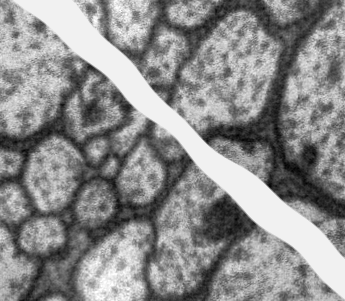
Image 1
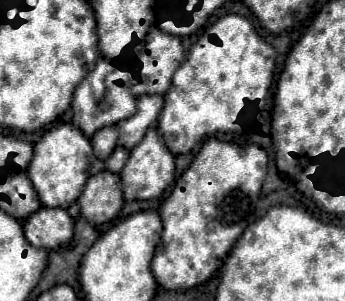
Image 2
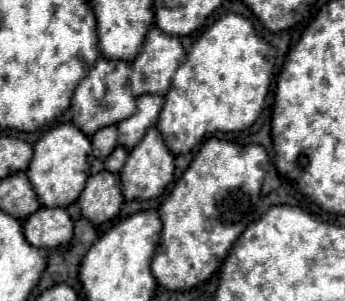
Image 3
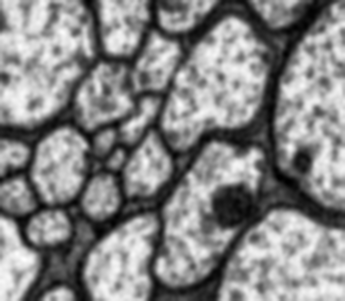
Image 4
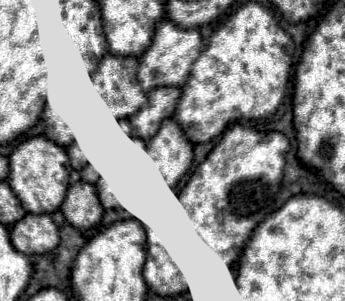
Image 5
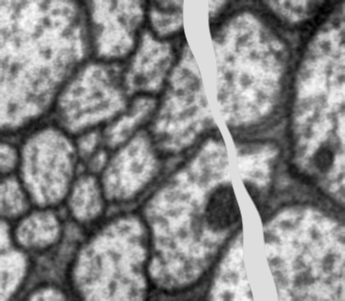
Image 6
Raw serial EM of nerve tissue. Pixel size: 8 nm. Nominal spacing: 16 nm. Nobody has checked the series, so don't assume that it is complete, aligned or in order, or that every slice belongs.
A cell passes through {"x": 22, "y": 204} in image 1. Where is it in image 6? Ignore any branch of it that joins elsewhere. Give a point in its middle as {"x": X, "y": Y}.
{"x": 6, "y": 197}

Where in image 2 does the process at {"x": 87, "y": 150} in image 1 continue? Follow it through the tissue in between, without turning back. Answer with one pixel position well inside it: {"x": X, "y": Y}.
{"x": 105, "y": 141}

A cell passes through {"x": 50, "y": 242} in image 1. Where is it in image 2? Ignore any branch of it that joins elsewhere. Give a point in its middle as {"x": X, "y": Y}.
{"x": 48, "y": 229}

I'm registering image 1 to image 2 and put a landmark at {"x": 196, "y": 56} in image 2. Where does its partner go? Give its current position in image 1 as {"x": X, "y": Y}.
{"x": 202, "y": 50}

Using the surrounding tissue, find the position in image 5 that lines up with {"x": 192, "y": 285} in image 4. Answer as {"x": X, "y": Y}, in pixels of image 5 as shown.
{"x": 178, "y": 292}

